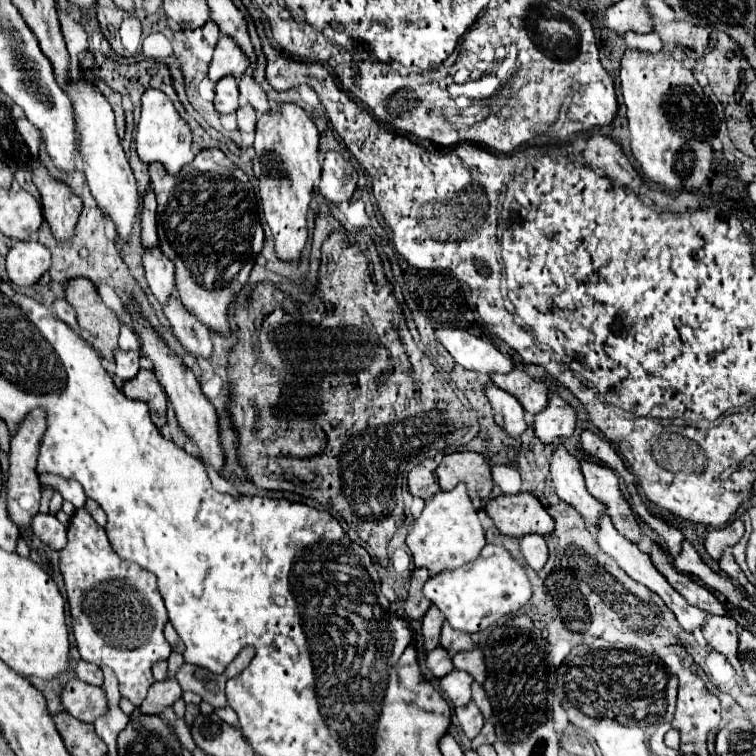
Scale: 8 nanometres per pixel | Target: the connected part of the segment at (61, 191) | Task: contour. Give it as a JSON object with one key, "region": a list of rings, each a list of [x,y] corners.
{"region":[[[36,165],[34,169],[34,185],[40,191],[44,219],[50,225],[52,235],[58,241],[70,241],[74,237],[82,201],[64,183],[52,179],[42,165]]]}

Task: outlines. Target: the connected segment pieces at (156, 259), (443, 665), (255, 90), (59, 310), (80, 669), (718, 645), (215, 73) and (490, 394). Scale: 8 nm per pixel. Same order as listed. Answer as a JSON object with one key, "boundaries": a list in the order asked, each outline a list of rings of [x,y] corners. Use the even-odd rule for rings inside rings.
{"boundaries":[[[[152,249],[144,253],[144,269],[146,269],[146,281],[152,291],[152,295],[158,299],[158,303],[164,307],[170,297],[176,295],[176,269],[170,259],[162,255],[160,249]]],[[[436,647],[434,651],[428,653],[428,657],[426,657],[426,667],[428,667],[430,673],[432,673],[434,677],[438,677],[438,679],[444,677],[444,675],[448,675],[448,673],[454,669],[448,653],[446,653],[442,647]]],[[[244,73],[240,77],[240,83],[238,83],[238,89],[240,89],[240,97],[244,103],[252,105],[256,113],[264,115],[268,111],[268,99],[266,99],[266,93],[262,91],[260,85],[256,85],[256,81],[252,79],[250,73]]],[[[56,299],[54,305],[52,305],[52,311],[54,311],[62,321],[66,321],[72,329],[78,329],[78,325],[76,325],[76,313],[74,313],[74,307],[72,307],[70,303],[66,303],[64,299]]],[[[78,661],[76,663],[76,667],[74,667],[74,673],[76,673],[76,677],[78,679],[82,679],[82,681],[86,681],[86,683],[90,683],[90,685],[102,685],[102,671],[100,671],[100,667],[96,667],[96,665],[92,665],[92,663],[86,663],[86,661]]],[[[706,615],[706,627],[702,629],[706,641],[720,653],[726,655],[726,659],[734,665],[738,675],[742,675],[740,661],[736,657],[738,651],[738,629],[736,621],[732,617],[718,617],[718,615]]],[[[222,35],[218,45],[214,47],[214,57],[208,71],[210,81],[218,83],[226,75],[240,77],[246,69],[248,69],[248,57],[240,51],[240,47],[230,37]]],[[[494,383],[486,385],[486,397],[494,409],[494,421],[510,437],[520,437],[526,431],[528,423],[524,419],[524,407],[518,403],[518,399],[514,395],[498,389]]]]}

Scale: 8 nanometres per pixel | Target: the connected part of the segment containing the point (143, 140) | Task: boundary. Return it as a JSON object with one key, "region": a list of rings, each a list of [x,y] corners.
{"region":[[[148,89],[142,95],[142,115],[136,127],[136,149],[138,157],[144,163],[162,163],[170,175],[178,175],[180,169],[194,159],[190,151],[192,143],[192,133],[188,129],[188,123],[178,115],[176,107],[170,103],[170,99],[158,91],[158,89]]]}

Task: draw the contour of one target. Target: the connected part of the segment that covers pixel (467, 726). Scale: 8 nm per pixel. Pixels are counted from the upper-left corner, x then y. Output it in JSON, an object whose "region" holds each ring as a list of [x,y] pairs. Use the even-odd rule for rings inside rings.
{"region":[[[470,701],[468,705],[454,709],[454,713],[456,713],[456,717],[458,717],[458,723],[460,723],[464,735],[466,735],[468,739],[474,739],[474,737],[480,733],[482,725],[484,725],[484,719],[482,719],[478,707]]]}

